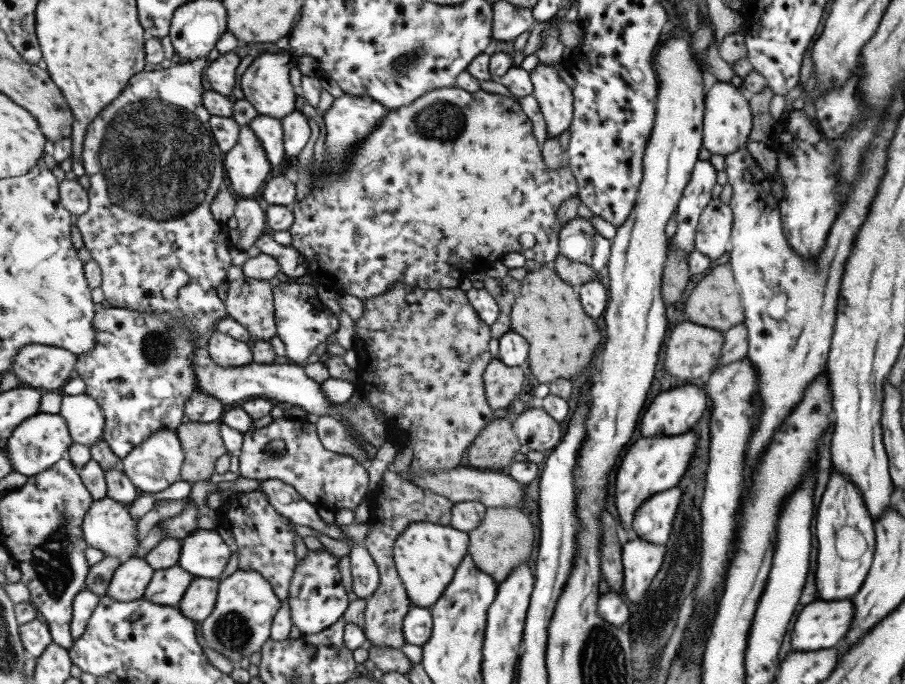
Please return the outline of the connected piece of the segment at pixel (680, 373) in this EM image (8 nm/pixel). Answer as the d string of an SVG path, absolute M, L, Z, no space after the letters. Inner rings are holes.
M684 320L675 325L665 346L665 370L677 378L699 378L703 374L710 372L718 363L722 344L724 341L724 333L714 328L704 327L700 324Z

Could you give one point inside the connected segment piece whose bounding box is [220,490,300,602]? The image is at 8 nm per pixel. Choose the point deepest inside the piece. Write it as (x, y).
(266, 541)

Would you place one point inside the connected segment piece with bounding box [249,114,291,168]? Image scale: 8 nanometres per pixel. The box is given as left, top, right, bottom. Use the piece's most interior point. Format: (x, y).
(270, 130)

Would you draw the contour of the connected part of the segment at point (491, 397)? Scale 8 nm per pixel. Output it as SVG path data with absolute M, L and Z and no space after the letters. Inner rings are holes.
M491 358L482 372L482 383L487 404L496 412L508 412L511 400L523 386L523 370L508 367L500 360Z

